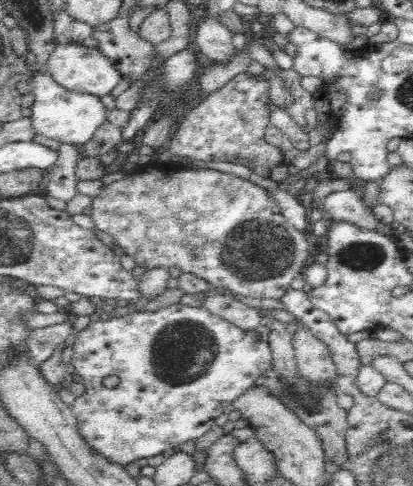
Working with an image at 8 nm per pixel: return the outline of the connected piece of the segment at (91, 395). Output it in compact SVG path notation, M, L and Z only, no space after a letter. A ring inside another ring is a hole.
M178 303L152 313L138 311L124 315L124 317L111 317L109 321L90 322L86 329L78 333L73 344L73 358L70 362L70 369L82 377L81 382L84 384L85 390L71 404L71 410L76 416L78 431L85 439L85 443L94 452L106 458L108 462L125 466L127 463L132 463L138 459L170 454L175 452L182 443L202 437L209 429L214 427L214 419L224 412L224 407L232 404L240 395L244 395L250 387L254 387L258 377L270 366L272 366L271 348L265 337L262 339L251 337L243 329L225 321L222 317L209 313L203 307L190 307L190 305ZM109 375L118 377L118 384L113 388L106 388L102 384L102 380Z

